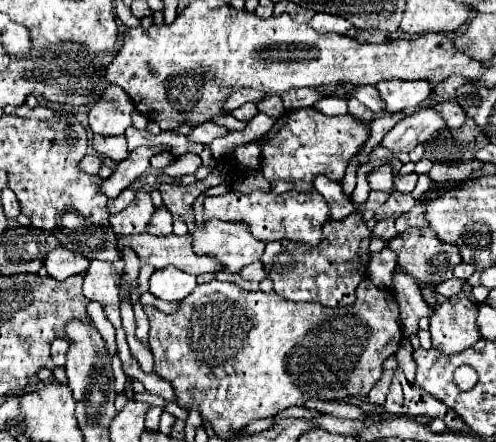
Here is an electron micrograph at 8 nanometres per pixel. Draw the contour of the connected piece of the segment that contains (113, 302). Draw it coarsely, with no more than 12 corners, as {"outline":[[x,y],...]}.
{"outline":[[122,259],[92,261],[84,277],[84,295],[102,303],[116,335],[120,321]]}

